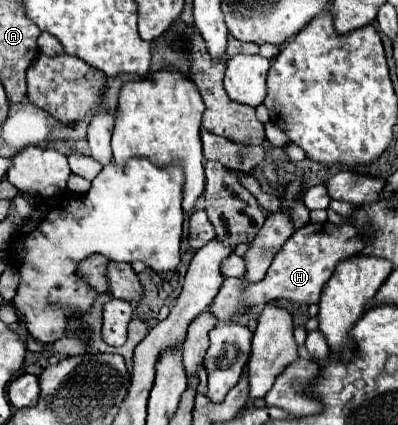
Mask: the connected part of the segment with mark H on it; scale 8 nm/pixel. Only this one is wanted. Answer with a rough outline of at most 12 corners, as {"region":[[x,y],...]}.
{"region":[[307,224],[263,280],[227,278],[223,324],[271,300],[317,304],[335,266],[365,246],[355,228]]}

